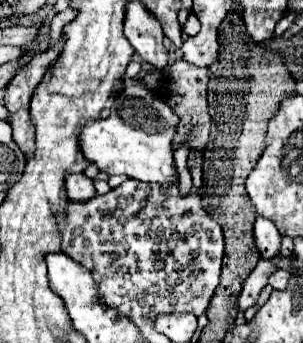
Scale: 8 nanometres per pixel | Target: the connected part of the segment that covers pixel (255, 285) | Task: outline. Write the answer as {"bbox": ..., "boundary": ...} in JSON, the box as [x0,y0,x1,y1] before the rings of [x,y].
{"bbox":[238,259,276,313],"boundary":[[[266,259],[258,261],[256,269],[248,275],[248,279],[244,281],[244,287],[242,287],[240,295],[238,295],[238,309],[240,309],[240,313],[244,313],[248,307],[252,307],[256,303],[260,291],[266,285],[268,275],[274,273],[274,271],[276,271],[276,267],[270,261],[266,261]]]}

